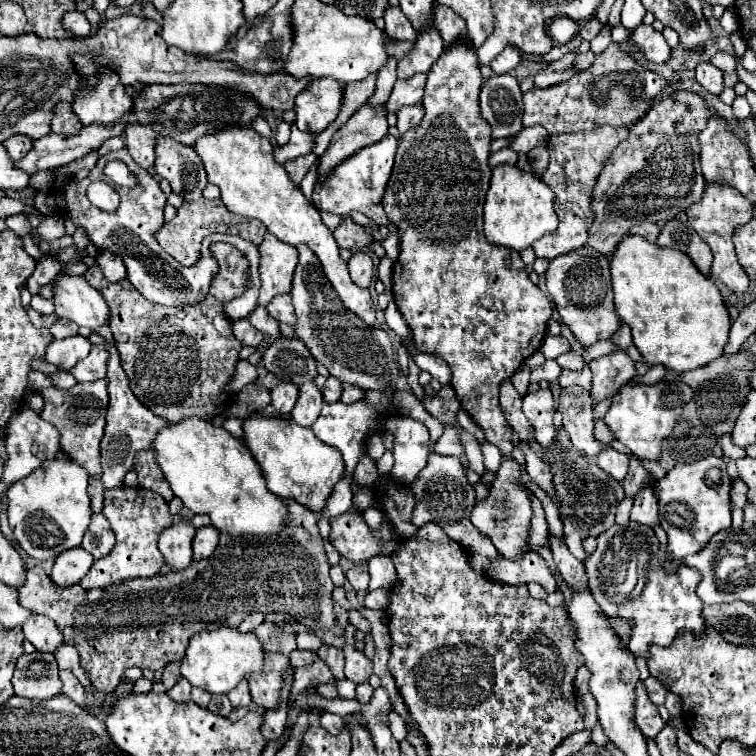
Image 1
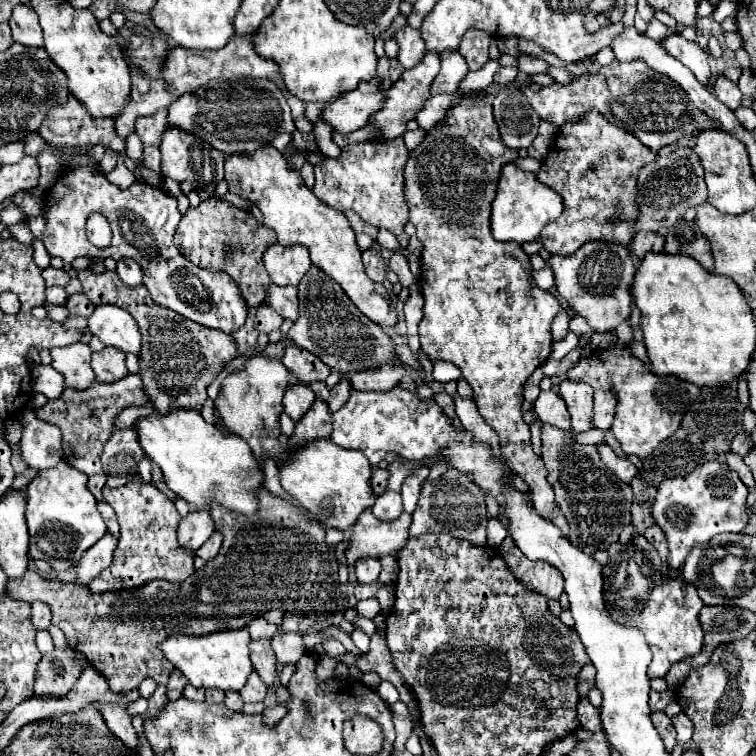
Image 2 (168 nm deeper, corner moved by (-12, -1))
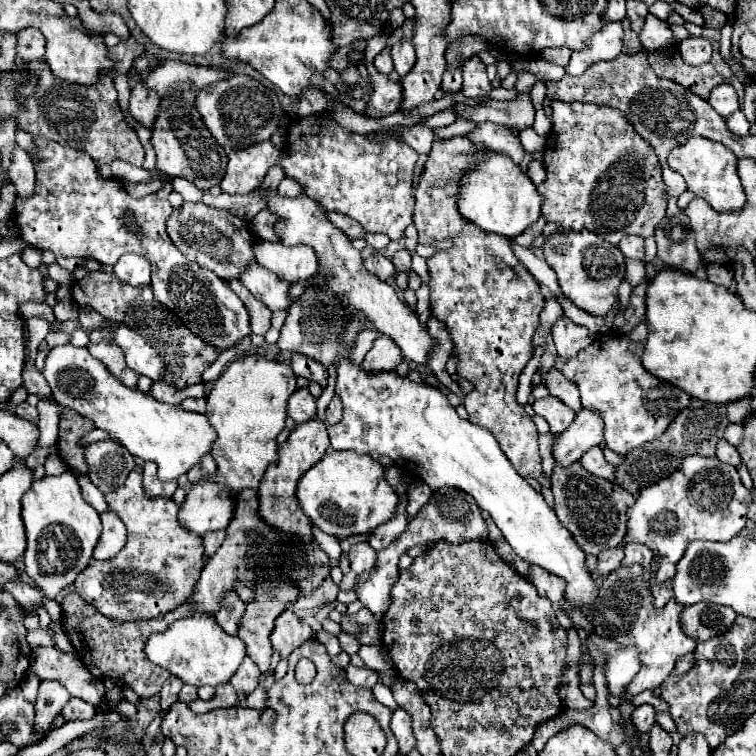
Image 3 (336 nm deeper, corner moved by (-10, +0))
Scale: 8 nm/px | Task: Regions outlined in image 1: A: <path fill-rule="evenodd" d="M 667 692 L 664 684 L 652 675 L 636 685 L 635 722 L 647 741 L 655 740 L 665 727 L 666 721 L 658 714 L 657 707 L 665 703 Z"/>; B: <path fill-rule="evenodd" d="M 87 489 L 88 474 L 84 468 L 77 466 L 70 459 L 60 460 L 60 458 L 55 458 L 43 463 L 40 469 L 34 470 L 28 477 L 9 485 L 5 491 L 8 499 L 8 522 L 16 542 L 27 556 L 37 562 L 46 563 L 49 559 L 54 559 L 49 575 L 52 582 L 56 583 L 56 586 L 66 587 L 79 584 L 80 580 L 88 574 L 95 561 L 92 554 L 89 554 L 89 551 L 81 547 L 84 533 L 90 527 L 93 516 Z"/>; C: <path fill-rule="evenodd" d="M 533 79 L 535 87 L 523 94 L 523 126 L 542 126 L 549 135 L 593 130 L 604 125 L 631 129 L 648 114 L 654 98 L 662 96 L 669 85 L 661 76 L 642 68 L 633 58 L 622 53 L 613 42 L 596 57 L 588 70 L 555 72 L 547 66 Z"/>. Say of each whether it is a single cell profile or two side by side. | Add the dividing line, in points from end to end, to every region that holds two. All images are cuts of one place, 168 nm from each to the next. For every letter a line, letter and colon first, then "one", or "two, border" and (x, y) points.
A: two, border (643, 682), (647, 697), (657, 706)
B: two, border (80, 546), (77, 545), (65, 549), (54, 560)
C: two, border (577, 73), (547, 87), (535, 87)

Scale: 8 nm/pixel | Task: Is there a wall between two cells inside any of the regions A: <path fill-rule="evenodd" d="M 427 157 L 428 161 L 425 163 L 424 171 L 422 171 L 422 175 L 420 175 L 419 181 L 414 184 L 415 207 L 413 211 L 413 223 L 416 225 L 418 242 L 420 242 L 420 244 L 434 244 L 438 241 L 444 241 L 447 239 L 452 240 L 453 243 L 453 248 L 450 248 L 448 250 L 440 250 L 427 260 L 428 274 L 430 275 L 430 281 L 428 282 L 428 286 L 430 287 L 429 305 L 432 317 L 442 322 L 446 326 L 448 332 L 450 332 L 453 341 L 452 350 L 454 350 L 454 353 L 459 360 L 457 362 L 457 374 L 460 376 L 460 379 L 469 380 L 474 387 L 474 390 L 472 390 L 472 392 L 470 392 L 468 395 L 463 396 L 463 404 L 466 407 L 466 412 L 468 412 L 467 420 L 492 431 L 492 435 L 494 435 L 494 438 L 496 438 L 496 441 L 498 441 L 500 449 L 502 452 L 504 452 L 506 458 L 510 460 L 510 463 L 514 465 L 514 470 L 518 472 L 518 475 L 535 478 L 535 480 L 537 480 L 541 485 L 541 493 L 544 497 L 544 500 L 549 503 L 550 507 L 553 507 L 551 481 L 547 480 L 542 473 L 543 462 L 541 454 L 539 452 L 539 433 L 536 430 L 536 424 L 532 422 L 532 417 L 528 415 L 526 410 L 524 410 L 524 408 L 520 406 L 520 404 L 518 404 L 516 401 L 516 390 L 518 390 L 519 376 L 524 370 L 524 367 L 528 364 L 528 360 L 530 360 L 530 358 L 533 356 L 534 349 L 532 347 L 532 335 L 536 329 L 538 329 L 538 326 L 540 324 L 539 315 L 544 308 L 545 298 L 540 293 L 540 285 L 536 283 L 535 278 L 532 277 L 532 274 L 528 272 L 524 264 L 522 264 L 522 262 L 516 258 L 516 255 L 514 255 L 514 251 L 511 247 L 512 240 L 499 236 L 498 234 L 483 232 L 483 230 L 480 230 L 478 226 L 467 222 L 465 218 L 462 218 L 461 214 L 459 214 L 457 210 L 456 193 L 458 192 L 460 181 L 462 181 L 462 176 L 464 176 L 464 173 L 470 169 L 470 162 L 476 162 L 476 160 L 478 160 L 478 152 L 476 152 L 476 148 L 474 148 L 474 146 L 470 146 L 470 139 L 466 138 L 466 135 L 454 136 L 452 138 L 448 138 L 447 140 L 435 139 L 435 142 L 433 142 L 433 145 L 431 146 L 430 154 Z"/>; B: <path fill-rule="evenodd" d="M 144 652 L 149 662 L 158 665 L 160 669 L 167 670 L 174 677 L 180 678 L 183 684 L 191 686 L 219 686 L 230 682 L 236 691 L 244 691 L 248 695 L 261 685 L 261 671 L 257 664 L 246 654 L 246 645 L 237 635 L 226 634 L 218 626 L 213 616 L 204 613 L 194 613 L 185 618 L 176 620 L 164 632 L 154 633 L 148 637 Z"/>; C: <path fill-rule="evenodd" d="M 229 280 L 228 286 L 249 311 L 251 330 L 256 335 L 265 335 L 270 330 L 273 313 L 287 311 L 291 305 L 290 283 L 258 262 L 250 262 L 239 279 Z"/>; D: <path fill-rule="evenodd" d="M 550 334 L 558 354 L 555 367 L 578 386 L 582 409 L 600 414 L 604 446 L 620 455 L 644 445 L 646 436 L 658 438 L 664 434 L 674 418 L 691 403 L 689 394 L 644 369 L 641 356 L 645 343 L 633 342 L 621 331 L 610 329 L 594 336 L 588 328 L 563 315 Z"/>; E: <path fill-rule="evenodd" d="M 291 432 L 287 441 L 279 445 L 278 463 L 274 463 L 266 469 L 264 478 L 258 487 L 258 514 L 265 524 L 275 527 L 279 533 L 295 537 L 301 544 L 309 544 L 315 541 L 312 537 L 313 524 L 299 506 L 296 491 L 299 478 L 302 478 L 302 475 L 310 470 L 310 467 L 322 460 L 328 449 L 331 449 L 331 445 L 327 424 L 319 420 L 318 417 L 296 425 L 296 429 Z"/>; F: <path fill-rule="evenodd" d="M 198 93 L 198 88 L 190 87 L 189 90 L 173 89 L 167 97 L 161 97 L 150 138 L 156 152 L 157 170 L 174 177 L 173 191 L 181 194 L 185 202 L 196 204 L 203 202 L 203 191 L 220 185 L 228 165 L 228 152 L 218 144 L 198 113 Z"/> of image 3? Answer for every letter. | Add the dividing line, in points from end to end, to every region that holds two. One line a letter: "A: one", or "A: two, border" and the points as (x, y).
A: one
B: two, border (247, 655), (232, 674), (230, 681)
C: two, border (239, 279), (255, 296), (272, 313)
D: two, border (594, 336), (587, 345), (573, 356), (562, 358), (558, 355)
E: one
F: two, border (173, 176), (177, 175), (189, 179), (202, 191)

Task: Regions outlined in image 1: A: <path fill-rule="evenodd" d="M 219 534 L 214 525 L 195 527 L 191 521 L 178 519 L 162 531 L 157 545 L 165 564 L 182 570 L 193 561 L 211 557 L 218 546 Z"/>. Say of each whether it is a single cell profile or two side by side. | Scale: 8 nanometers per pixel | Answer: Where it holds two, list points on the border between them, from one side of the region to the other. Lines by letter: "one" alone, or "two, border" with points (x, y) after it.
A: two, border (197, 527), (191, 546), (193, 560)

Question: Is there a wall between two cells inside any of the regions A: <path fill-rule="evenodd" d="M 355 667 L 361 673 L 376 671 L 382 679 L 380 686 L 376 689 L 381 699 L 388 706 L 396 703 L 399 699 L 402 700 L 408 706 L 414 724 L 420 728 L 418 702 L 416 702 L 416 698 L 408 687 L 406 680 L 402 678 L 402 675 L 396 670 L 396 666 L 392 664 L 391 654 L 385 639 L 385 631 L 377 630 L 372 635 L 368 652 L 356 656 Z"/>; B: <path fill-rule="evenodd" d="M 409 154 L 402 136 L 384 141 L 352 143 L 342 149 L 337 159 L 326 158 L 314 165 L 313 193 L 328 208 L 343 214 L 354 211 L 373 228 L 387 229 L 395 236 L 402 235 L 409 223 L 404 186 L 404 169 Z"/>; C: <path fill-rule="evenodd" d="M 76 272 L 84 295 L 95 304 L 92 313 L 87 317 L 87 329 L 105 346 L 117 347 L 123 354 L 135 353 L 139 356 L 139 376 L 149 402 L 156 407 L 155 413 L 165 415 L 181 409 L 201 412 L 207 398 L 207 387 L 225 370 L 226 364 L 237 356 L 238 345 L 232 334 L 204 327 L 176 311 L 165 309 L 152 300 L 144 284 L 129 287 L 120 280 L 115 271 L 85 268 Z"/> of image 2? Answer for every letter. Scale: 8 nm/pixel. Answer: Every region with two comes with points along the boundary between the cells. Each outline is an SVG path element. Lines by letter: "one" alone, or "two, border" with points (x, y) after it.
A: two, border (382, 680), (387, 680), (397, 690), (399, 698)
B: one
C: two, border (95, 305), (99, 302), (115, 303), (135, 320), (140, 336), (139, 355)

